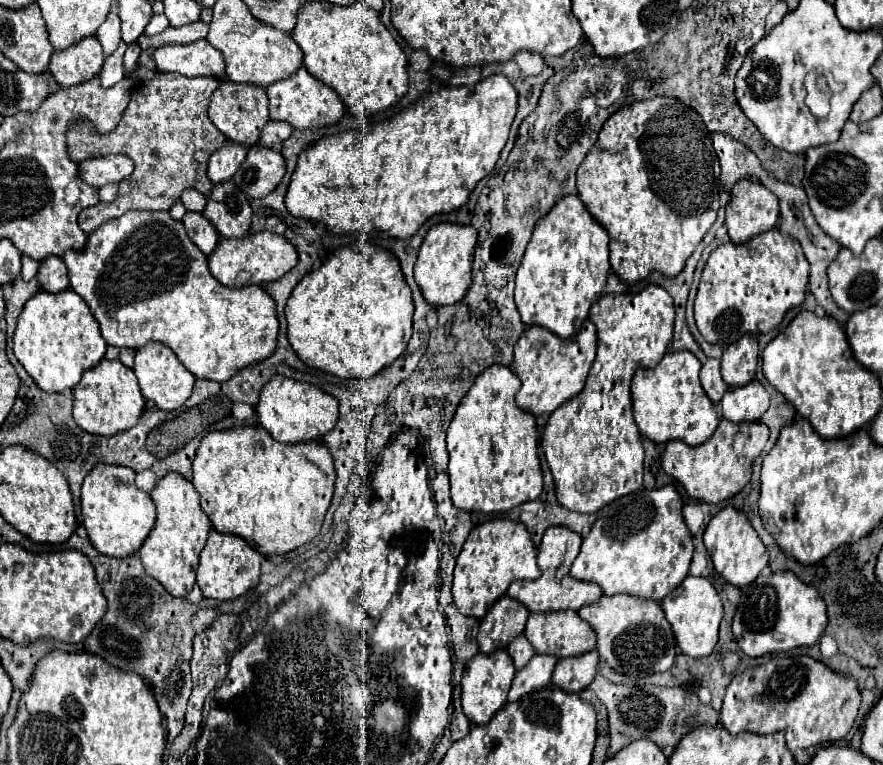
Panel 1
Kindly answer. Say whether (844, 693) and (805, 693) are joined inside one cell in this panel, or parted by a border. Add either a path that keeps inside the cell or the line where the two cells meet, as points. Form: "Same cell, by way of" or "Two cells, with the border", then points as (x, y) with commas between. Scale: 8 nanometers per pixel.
Same cell, by way of (824, 689)

